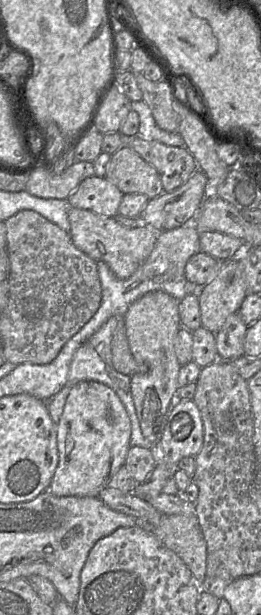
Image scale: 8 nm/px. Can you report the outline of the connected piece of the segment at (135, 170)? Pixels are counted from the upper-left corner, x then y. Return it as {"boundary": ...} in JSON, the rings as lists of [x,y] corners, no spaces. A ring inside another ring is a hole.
{"boundary":[[[121,146],[111,155],[105,178],[123,194],[138,193],[153,199],[164,192],[157,170],[130,146]]]}

